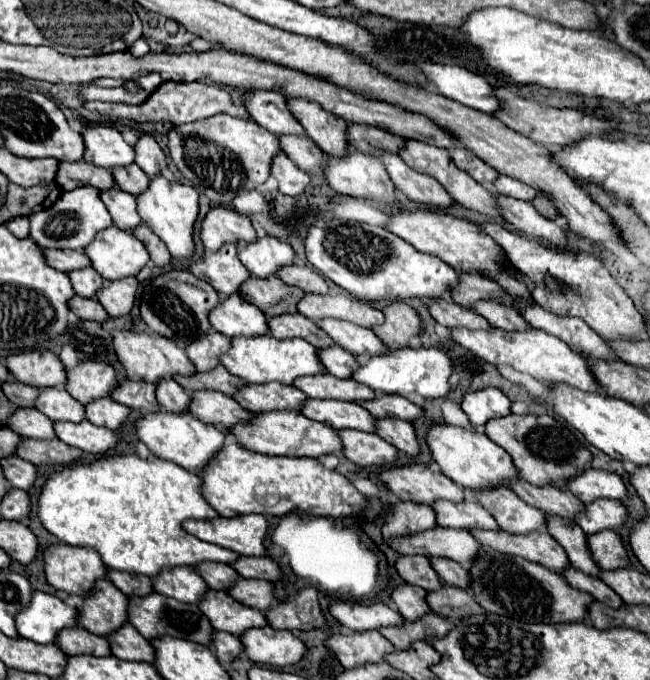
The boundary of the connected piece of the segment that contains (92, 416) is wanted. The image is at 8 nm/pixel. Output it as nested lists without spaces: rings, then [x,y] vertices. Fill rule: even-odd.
[[[108,397],[90,401],[88,405],[84,405],[84,411],[86,411],[86,419],[90,423],[100,425],[100,427],[108,427],[112,431],[118,429],[126,421],[126,417],[130,413],[128,407],[116,403],[112,399],[108,399]]]

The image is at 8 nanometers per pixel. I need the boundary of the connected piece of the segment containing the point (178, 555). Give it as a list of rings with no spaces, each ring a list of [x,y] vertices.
[[[104,455],[92,463],[72,463],[54,473],[50,473],[42,485],[38,495],[38,517],[46,531],[56,535],[60,541],[78,547],[92,547],[100,553],[102,561],[110,569],[120,569],[128,573],[156,575],[164,567],[194,567],[200,561],[220,561],[232,563],[238,555],[230,549],[216,547],[212,543],[204,543],[198,537],[186,533],[182,529],[182,521],[186,519],[212,519],[218,513],[206,505],[200,493],[200,479],[178,467],[172,461],[164,461],[158,457],[142,459],[138,455]]]

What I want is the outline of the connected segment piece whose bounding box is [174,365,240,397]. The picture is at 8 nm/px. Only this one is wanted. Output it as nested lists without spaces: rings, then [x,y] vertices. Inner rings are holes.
[[[218,365],[216,369],[204,371],[204,373],[196,371],[190,377],[188,375],[180,375],[180,377],[176,375],[174,381],[178,381],[188,393],[198,391],[198,389],[214,389],[214,391],[222,391],[224,395],[230,395],[230,397],[240,387],[240,379],[232,377],[232,373],[228,373],[222,365]]]

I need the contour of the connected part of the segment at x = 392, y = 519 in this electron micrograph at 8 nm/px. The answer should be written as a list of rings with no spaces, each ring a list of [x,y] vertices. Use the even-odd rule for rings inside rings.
[[[398,501],[392,505],[392,511],[384,517],[382,535],[384,539],[388,539],[388,537],[432,529],[432,527],[436,527],[436,515],[432,513],[430,505]]]

